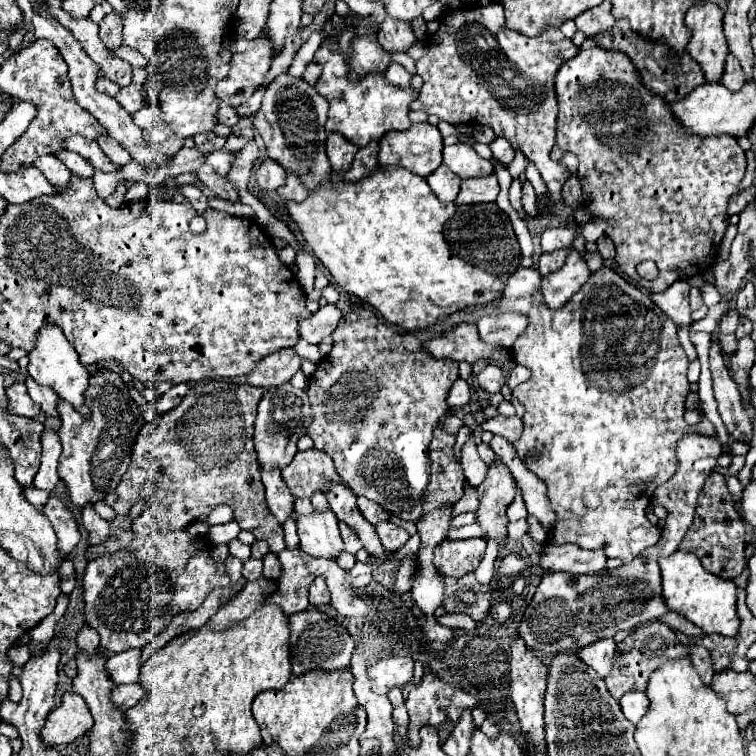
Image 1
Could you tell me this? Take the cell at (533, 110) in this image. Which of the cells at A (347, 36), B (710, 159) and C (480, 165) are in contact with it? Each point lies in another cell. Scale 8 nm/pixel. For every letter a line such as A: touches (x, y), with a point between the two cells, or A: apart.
A: touches (413, 101)
B: touches (557, 107)
C: apart

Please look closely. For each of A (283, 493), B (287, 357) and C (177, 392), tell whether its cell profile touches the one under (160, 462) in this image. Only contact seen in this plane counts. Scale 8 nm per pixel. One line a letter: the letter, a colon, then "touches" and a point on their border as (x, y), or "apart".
A: touches (265, 498)
B: touches (254, 386)
C: touches (177, 404)

